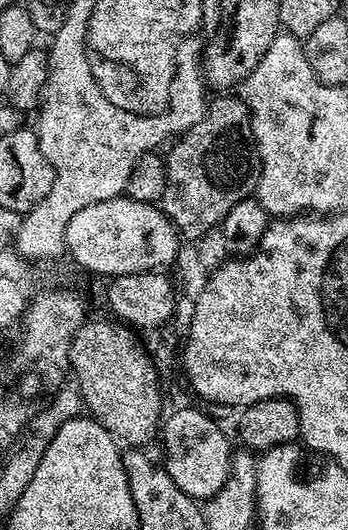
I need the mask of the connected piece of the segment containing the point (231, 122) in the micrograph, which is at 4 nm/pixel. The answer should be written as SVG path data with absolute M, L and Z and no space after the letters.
M217 95L205 106L205 114L199 123L180 134L172 142L173 150L169 157L164 158L165 163L165 193L159 202L169 222L177 228L178 234L185 237L190 243L196 243L201 237L207 235L212 229L222 224L224 217L240 200L247 200L254 196L257 188L257 175L259 162L257 159L257 146L253 143L253 132L249 126L249 108L237 95Z

